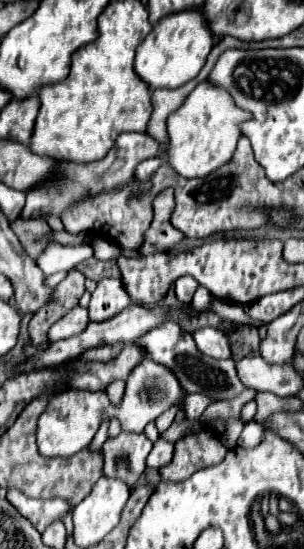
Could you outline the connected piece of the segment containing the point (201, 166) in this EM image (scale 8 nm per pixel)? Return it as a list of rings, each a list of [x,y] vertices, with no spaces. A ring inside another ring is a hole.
[[[206,82],[198,84],[184,104],[170,114],[166,120],[168,126],[168,164],[184,178],[204,178],[222,164],[226,164],[236,148],[240,138],[240,124],[248,120],[250,114],[240,110],[230,94],[222,88],[210,86]]]

